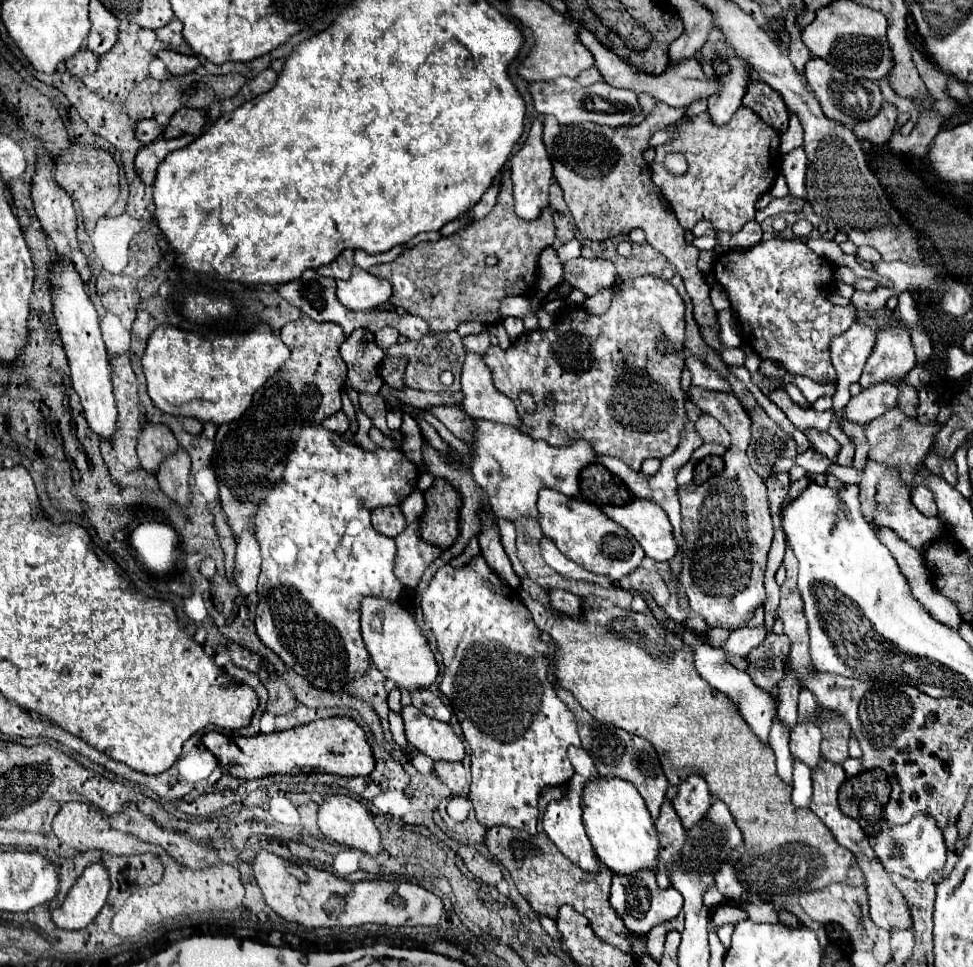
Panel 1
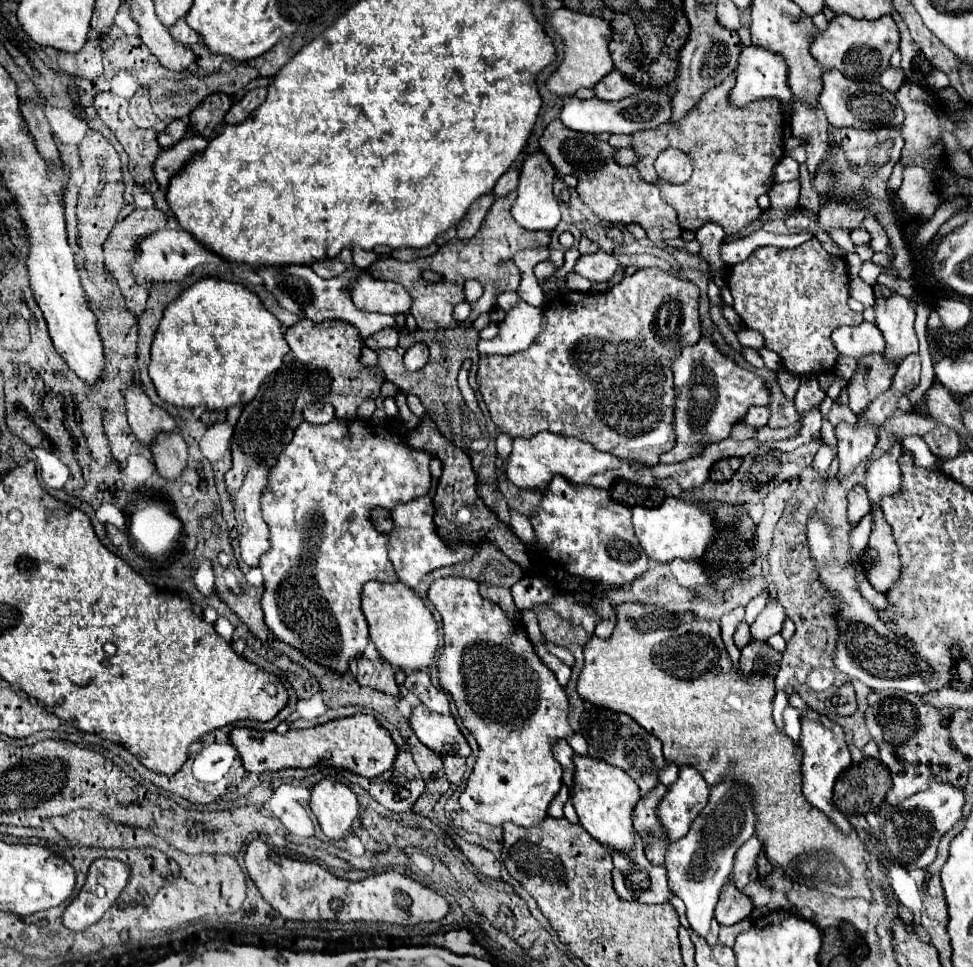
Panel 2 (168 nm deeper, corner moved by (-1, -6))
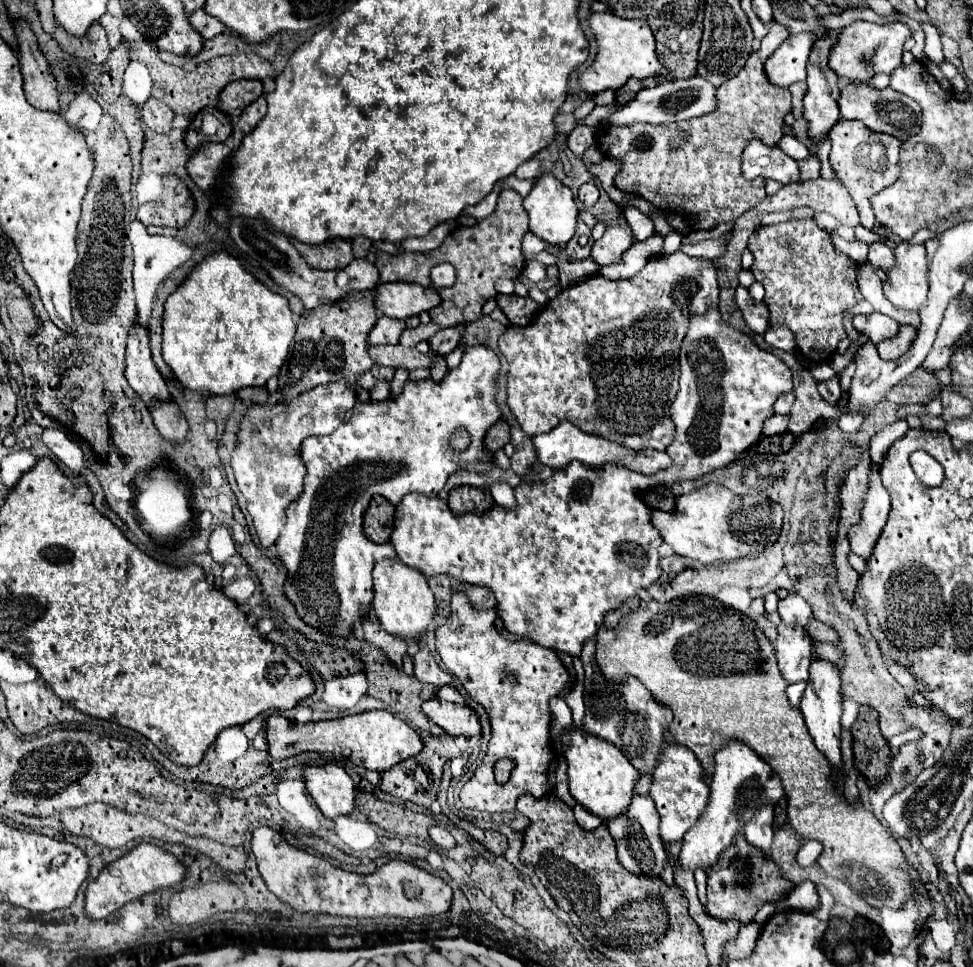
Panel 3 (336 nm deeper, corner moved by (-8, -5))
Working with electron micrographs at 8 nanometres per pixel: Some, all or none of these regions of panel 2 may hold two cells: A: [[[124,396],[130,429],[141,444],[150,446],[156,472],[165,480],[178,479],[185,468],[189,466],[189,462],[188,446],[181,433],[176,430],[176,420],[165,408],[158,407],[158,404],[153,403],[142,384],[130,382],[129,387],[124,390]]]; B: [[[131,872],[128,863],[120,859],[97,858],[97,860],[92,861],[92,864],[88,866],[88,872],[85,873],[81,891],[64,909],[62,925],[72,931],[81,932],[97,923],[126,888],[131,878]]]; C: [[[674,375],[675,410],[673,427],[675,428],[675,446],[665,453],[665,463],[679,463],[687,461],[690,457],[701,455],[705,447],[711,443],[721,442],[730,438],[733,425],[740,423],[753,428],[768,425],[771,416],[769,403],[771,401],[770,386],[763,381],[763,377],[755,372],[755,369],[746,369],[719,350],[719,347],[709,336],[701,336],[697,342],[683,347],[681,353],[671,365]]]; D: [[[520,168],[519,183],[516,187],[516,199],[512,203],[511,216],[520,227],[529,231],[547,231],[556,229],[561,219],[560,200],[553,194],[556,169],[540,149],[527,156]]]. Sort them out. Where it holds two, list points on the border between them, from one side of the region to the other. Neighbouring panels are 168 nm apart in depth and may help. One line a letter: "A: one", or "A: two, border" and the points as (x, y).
A: two, border (175, 430), (159, 432), (153, 438), (151, 446)
B: one
C: two, border (767, 406), (752, 406), (744, 414), (742, 420)
D: one

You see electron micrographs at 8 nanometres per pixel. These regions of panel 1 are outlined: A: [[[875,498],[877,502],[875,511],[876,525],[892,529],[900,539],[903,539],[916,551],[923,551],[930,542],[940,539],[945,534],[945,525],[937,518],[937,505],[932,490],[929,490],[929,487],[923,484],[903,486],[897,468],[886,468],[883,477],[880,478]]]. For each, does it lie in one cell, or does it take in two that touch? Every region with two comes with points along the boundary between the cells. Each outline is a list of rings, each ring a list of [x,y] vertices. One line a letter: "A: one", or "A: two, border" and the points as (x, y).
A: two, border (911, 486), (909, 490), (911, 504), (924, 515), (936, 517)

